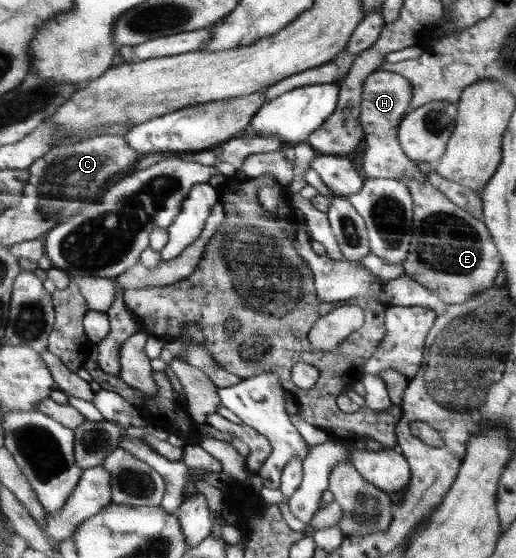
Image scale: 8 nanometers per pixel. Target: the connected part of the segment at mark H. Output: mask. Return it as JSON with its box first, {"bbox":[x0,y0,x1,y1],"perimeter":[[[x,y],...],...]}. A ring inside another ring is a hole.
{"bbox":[359,70,429,183],"perimeter":[[[375,70],[364,79],[359,118],[366,146],[362,158],[362,174],[366,178],[399,179],[408,176],[429,183],[427,174],[422,173],[417,163],[402,151],[398,141],[398,126],[409,108],[412,89],[411,83],[404,76],[386,70]]]}

